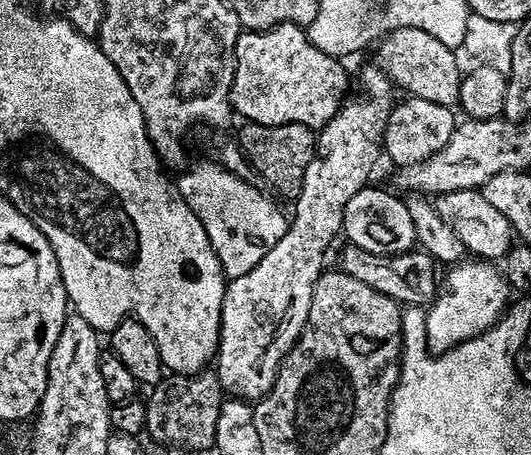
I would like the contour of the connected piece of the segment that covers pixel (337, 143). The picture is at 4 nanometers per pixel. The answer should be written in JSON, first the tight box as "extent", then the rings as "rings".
{"extent":[217,65,393,400],"rings":[[[370,65],[359,74],[359,86],[363,89],[359,99],[356,102],[344,101],[338,112],[324,126],[318,127],[315,155],[313,160],[309,160],[309,168],[305,168],[301,192],[293,200],[295,215],[290,215],[281,240],[277,240],[277,244],[273,244],[273,248],[269,248],[269,252],[265,252],[265,256],[261,256],[261,260],[257,260],[257,264],[253,264],[253,268],[245,272],[245,276],[237,276],[226,283],[219,321],[219,345],[223,363],[217,366],[224,395],[258,400],[269,392],[275,377],[279,375],[283,357],[301,336],[303,325],[309,316],[309,304],[313,304],[313,288],[325,269],[323,253],[330,248],[335,237],[340,237],[343,228],[343,207],[370,183],[367,181],[371,178],[371,169],[383,154],[383,133],[393,105],[393,83],[378,65]]]}

